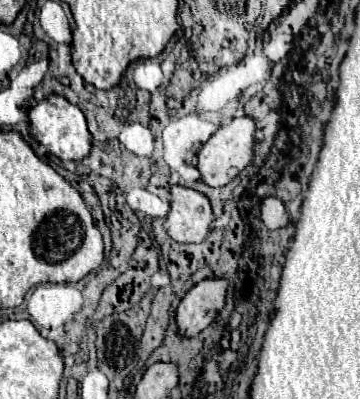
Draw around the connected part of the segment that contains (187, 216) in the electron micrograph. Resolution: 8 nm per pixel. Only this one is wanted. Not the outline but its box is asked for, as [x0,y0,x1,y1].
[166,186,214,244]

